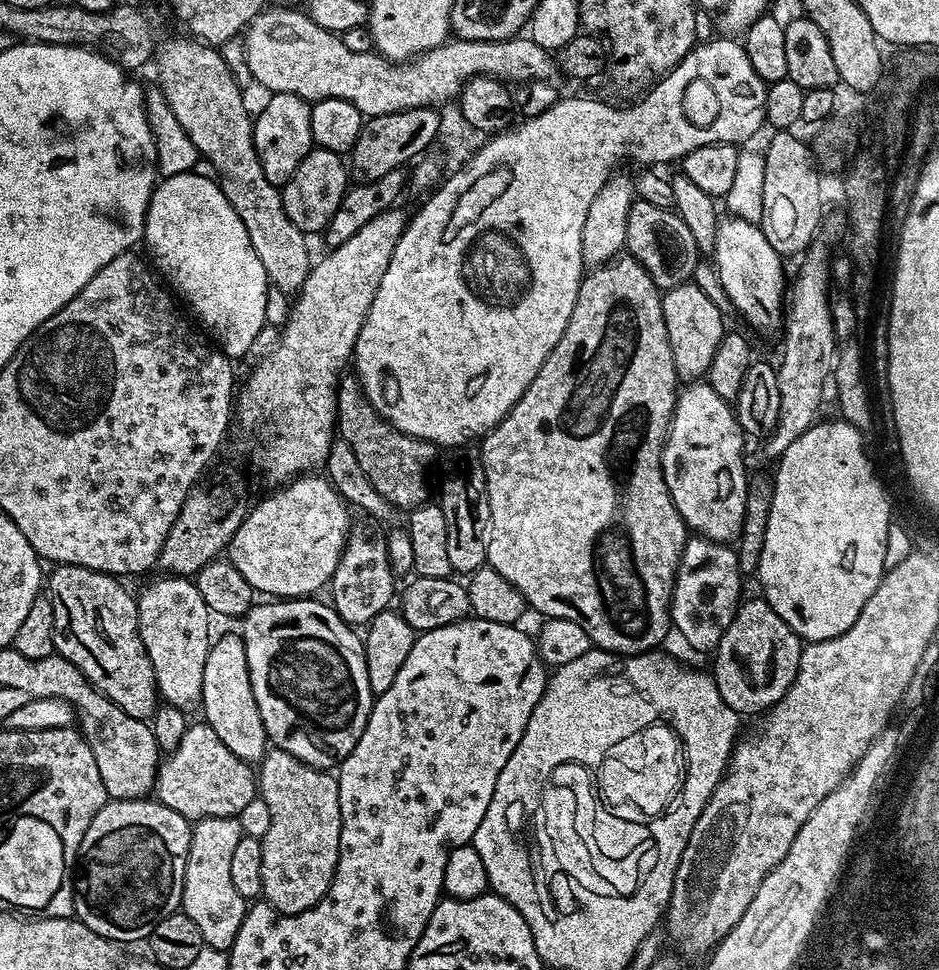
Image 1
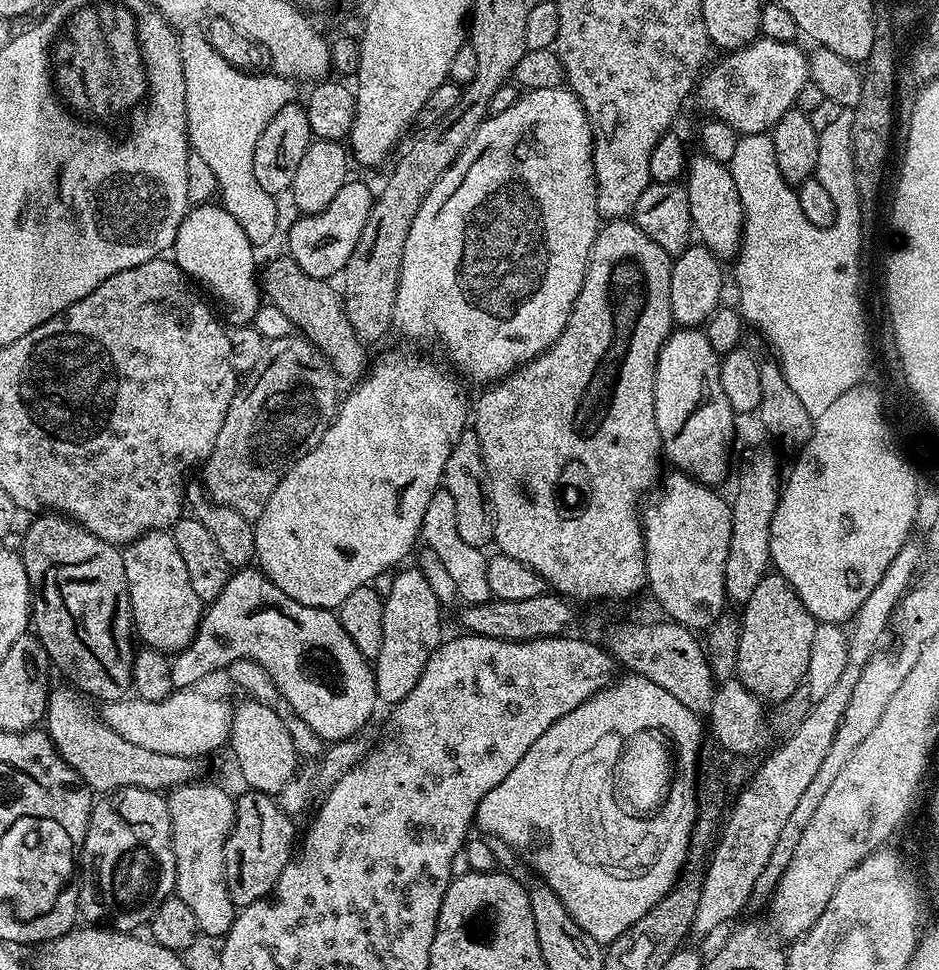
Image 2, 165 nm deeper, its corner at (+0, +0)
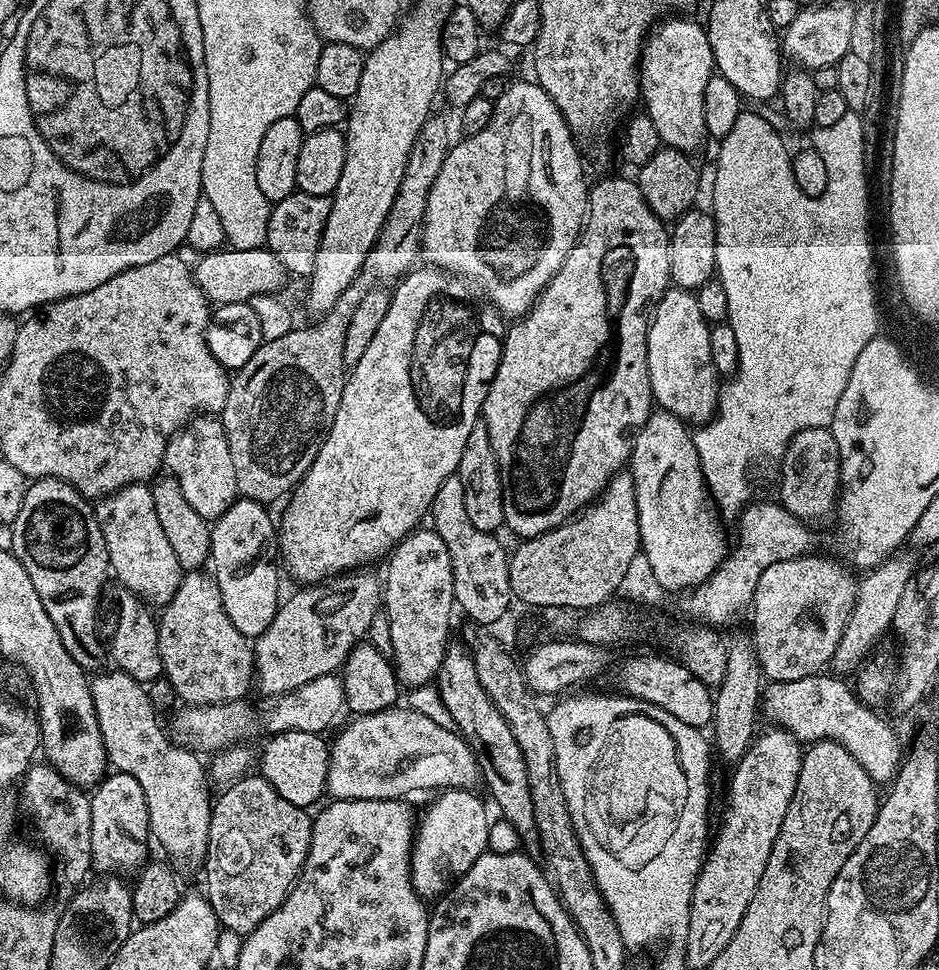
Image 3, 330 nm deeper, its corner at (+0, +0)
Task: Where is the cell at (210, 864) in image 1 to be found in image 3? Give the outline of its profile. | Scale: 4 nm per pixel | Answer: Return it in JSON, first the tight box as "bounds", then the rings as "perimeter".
{"bounds":[90,670,214,869],"perimeter":[[[119,670],[101,671],[99,674],[93,675],[90,680],[90,687],[92,689],[92,697],[94,698],[94,714],[98,718],[98,730],[102,730],[102,742],[104,743],[104,755],[107,763],[111,765],[115,771],[125,772],[130,774],[138,782],[138,786],[142,786],[142,794],[146,794],[146,810],[148,811],[148,831],[154,837],[158,843],[164,847],[163,855],[167,857],[169,861],[177,869],[182,868],[196,868],[199,869],[204,863],[204,855],[208,853],[208,831],[210,830],[210,814],[212,813],[212,805],[214,803],[213,793],[208,793],[210,789],[210,776],[206,771],[206,764],[199,760],[201,757],[197,755],[195,751],[187,752],[184,748],[179,748],[176,744],[171,744],[168,741],[168,736],[164,733],[164,728],[160,725],[160,720],[156,717],[156,708],[152,705],[152,700],[148,697],[149,689],[145,685],[139,684],[134,678],[130,678],[130,674]]]}

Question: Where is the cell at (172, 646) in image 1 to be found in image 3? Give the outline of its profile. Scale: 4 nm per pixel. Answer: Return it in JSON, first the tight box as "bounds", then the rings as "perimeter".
{"bounds":[94,482,182,606],"perimeter":[[[144,482],[128,484],[103,497],[95,505],[94,511],[96,521],[100,523],[100,529],[106,538],[111,575],[115,579],[117,576],[124,583],[121,585],[141,600],[158,604],[156,606],[168,604],[178,590],[182,569],[158,523],[158,510],[154,510],[151,487]]]}

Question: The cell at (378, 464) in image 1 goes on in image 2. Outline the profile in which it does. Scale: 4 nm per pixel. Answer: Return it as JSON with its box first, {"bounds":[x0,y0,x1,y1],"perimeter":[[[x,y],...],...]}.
{"bounds":[260,256,370,381],"perimeter":[[[281,256],[270,261],[265,270],[263,267],[260,274],[261,289],[267,301],[278,306],[292,325],[323,352],[341,381],[359,381],[370,367],[370,355],[347,318],[343,293],[335,289],[333,283],[306,274],[290,256]]]}

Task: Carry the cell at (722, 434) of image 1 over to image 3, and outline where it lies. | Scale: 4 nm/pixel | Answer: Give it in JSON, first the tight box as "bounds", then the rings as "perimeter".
{"bounds":[648,286,722,426],"perimeter":[[[672,286],[656,301],[648,326],[648,369],[653,401],[663,411],[674,414],[689,426],[707,424],[716,415],[722,380],[714,366],[714,358],[710,358],[710,322],[702,318],[702,310],[698,310],[695,291]]]}

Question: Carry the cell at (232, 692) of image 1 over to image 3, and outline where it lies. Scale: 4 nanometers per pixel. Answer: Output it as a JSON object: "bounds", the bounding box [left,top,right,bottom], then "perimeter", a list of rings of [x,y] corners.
{"bounds":[258,732,330,810],"perimeter":[[[277,732],[269,735],[264,749],[258,752],[259,775],[264,776],[266,782],[270,782],[270,786],[274,786],[274,790],[278,790],[278,794],[282,794],[282,798],[286,798],[286,802],[294,802],[294,806],[305,810],[311,809],[311,804],[319,805],[321,803],[320,795],[323,797],[326,792],[330,747],[329,741],[327,739],[324,741],[324,738],[318,732]]]}

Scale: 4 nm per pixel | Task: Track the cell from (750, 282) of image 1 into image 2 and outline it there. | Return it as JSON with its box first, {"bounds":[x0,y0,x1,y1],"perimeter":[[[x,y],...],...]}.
{"bounds":[686,154,744,262],"perimeter":[[[707,154],[693,155],[686,169],[686,187],[692,227],[699,243],[710,249],[722,262],[728,262],[740,251],[740,237],[744,234],[742,198],[738,198],[738,186],[734,186],[734,174],[729,165],[714,162]]]}

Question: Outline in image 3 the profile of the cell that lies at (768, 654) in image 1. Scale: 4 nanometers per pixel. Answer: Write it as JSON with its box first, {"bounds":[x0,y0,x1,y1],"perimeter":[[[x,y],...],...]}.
{"bounds":[750,554,858,681],"perimeter":[[[801,554],[785,560],[773,560],[765,563],[761,567],[764,569],[761,572],[759,569],[755,577],[750,601],[752,607],[750,639],[752,645],[756,647],[760,671],[769,681],[797,680],[821,675],[831,665],[834,650],[838,650],[838,642],[842,638],[842,630],[846,630],[846,622],[852,617],[858,587],[857,577],[852,577],[853,569],[845,566],[839,559],[827,560],[824,556],[816,555]]]}

